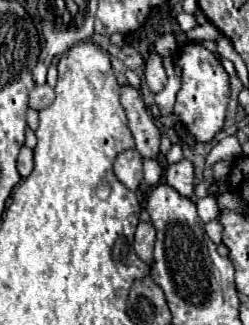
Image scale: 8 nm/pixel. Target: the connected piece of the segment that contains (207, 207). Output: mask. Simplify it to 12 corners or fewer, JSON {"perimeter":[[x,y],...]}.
{"perimeter":[[210,197],[198,199],[198,215],[204,223],[216,219],[218,205]]}

